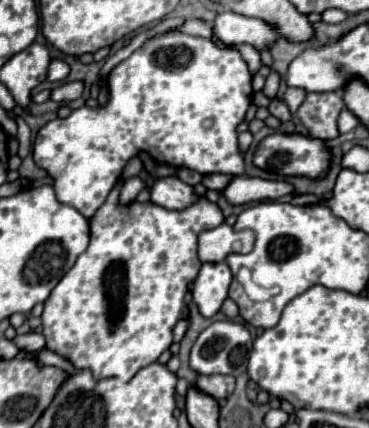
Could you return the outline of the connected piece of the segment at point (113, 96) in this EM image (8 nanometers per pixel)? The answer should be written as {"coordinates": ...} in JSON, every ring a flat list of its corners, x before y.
{"coordinates":[[167,32,149,38,127,60,117,64,107,76,109,102,103,108,77,108,67,118,45,124,33,146,35,164,45,168,55,180,57,200,75,206,91,218,115,188,129,158,147,152,153,160,185,166,199,174,243,174,243,156,237,146,237,126,253,98,251,74,237,48,217,48,211,40,185,32]]}

